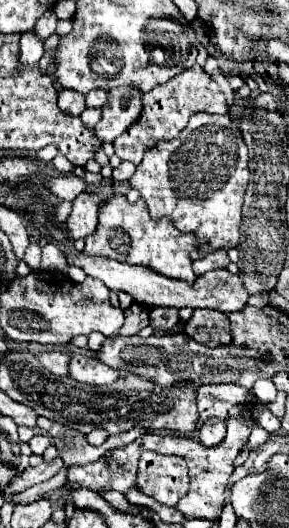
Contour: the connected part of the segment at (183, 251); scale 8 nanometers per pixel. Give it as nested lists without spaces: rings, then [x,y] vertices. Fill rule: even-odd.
[[[113,193],[105,205],[101,205],[99,213],[99,225],[97,231],[89,237],[85,237],[85,253],[89,255],[107,255],[111,259],[129,263],[129,265],[143,265],[149,267],[165,277],[181,279],[187,283],[195,281],[195,273],[191,269],[191,257],[189,253],[195,247],[195,237],[193,235],[183,235],[173,229],[171,221],[165,219],[151,219],[149,209],[145,201],[129,203],[123,193]]]

